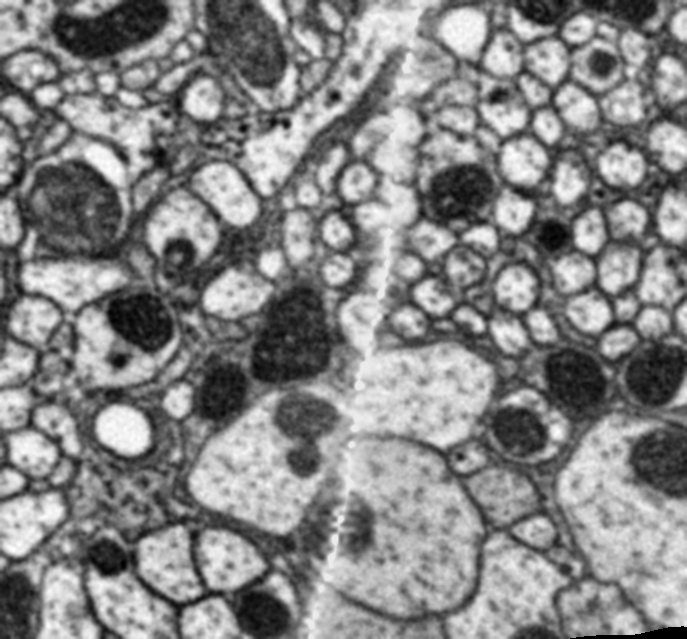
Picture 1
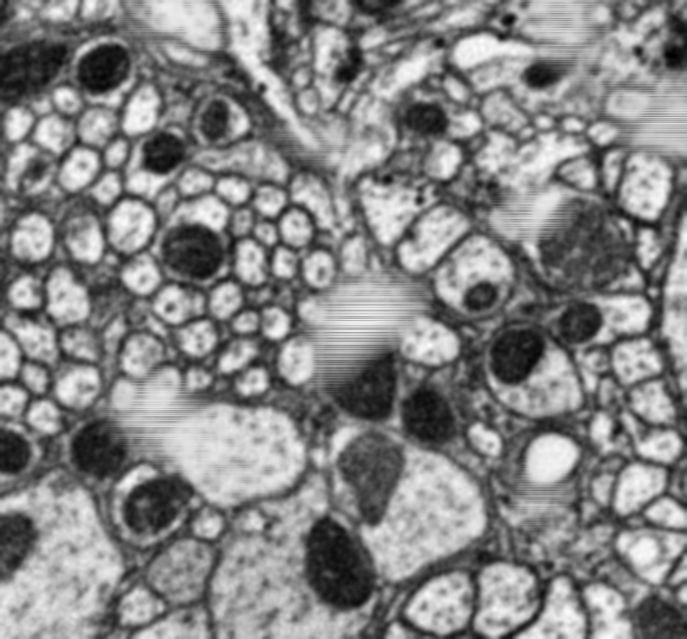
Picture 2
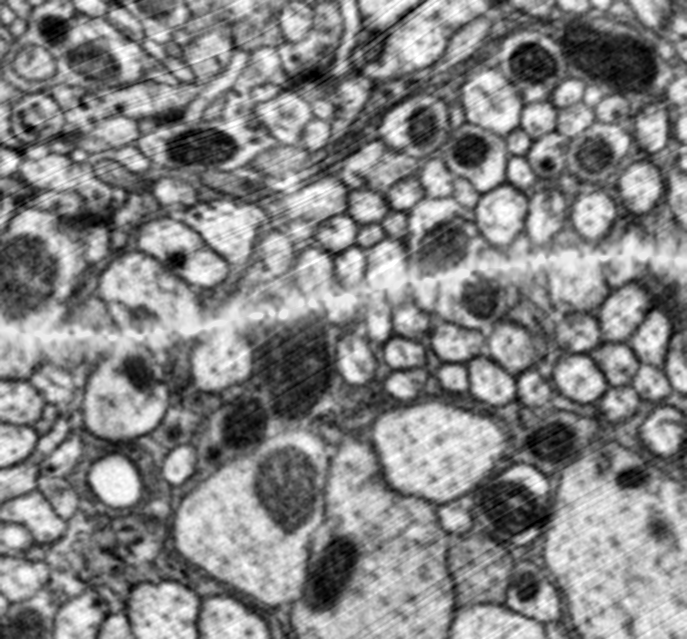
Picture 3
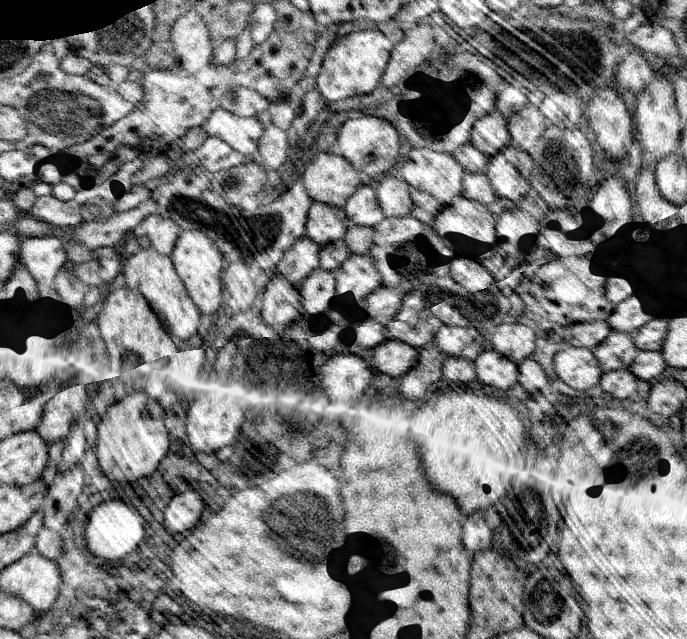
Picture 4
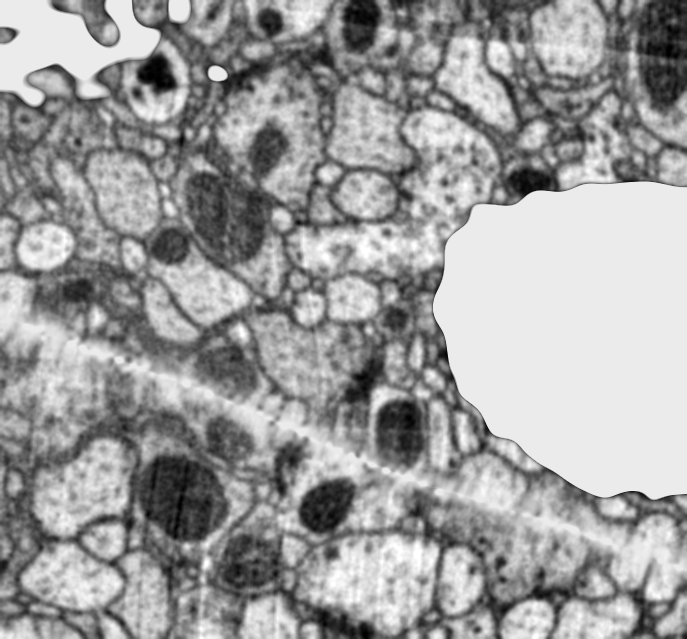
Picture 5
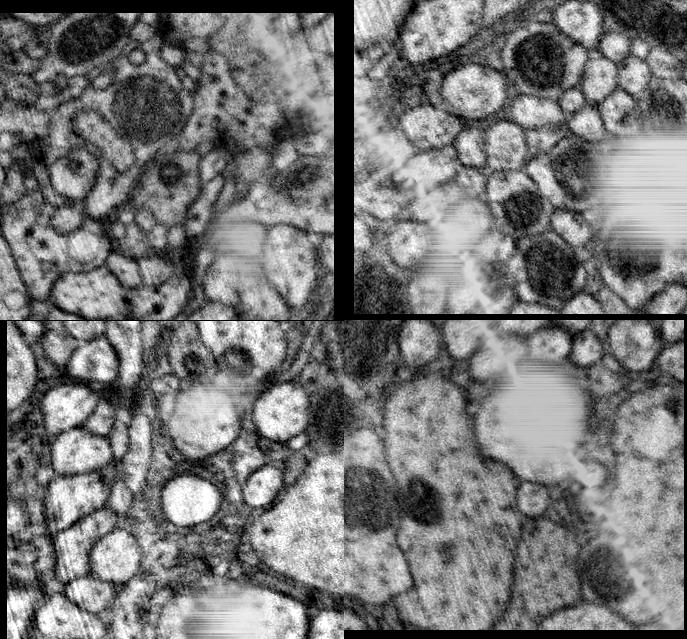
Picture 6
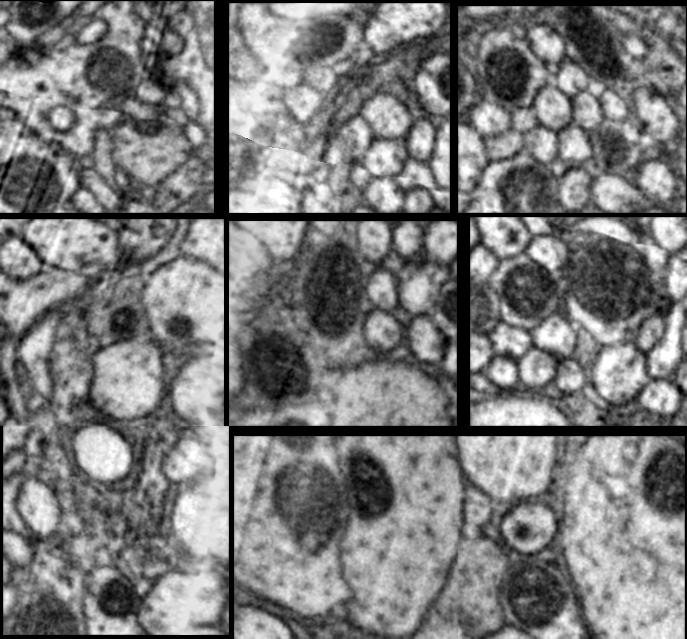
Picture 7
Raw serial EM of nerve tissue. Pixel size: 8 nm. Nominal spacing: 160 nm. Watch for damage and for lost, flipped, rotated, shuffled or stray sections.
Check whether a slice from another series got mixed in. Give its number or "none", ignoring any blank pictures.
5

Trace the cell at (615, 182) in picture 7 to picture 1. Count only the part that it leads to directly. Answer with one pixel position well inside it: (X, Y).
(622, 167)

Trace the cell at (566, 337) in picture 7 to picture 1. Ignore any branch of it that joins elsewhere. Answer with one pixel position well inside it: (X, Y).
(517, 288)

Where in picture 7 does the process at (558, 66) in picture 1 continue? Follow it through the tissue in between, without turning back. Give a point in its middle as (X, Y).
(553, 108)

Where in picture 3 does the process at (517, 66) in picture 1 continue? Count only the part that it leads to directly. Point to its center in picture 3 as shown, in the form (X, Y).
(490, 101)

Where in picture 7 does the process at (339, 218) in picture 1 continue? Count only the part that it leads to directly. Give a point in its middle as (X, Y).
(375, 233)

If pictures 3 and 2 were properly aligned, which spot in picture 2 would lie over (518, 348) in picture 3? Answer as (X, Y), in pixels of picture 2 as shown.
(130, 345)

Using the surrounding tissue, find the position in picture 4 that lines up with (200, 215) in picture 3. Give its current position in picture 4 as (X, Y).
(180, 249)

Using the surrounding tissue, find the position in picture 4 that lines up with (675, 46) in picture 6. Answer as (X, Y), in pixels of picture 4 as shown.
(569, 77)

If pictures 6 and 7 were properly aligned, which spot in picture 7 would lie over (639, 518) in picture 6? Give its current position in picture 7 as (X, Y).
(583, 571)

